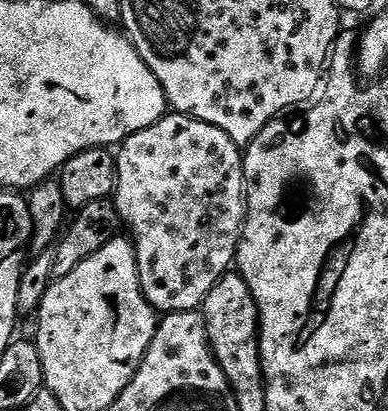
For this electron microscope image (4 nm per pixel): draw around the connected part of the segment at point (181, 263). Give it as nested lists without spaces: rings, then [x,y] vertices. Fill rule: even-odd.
[[[166,114],[159,122],[139,130],[121,141],[115,152],[117,158],[117,186],[111,197],[117,205],[117,214],[122,225],[129,227],[128,235],[133,242],[139,266],[139,282],[149,305],[158,314],[166,312],[195,312],[204,305],[207,294],[225,277],[225,273],[234,267],[237,247],[241,245],[241,229],[245,226],[245,161],[239,145],[219,126],[211,126],[193,116]]]

